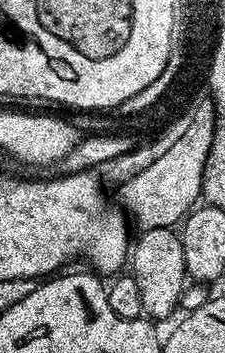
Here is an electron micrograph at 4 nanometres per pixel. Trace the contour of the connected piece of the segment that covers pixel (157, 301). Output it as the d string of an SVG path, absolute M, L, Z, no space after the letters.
M171 228L144 230L138 236L129 257L131 273L139 287L144 313L150 319L158 320L157 318L165 318L173 309L181 306L181 296L187 289L182 242L180 235Z

